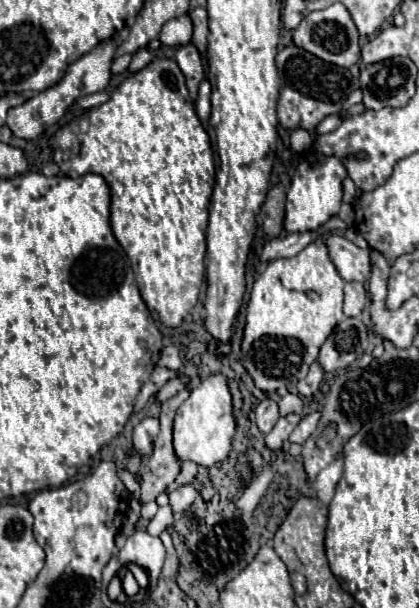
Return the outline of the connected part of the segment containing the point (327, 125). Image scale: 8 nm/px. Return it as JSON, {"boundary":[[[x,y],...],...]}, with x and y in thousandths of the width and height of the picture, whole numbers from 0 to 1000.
{"boundary":[[[785,189],[785,192],[776,192],[761,206],[757,206],[757,212],[752,212],[752,219],[757,222],[771,222],[771,219],[785,219],[785,215],[795,215],[804,206],[814,202],[814,192],[809,189]]]}

